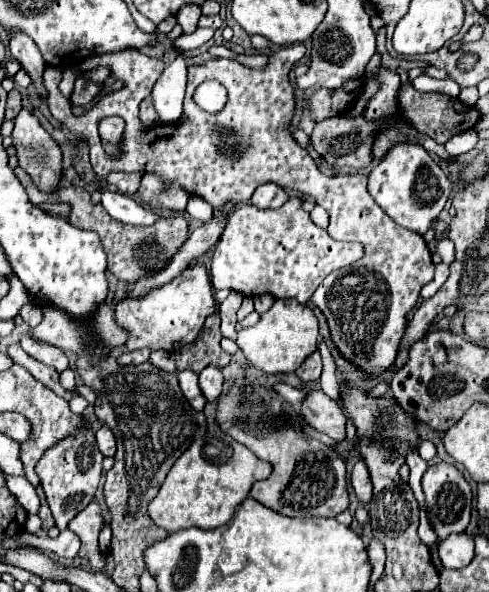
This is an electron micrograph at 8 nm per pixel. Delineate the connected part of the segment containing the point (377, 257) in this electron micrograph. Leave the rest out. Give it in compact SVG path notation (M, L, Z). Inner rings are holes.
M294 43L272 53L264 69L252 69L234 59L210 59L204 65L188 67L188 89L184 99L184 113L188 119L182 125L172 125L172 137L156 137L150 129L144 131L138 121L140 101L152 93L156 79L164 71L164 63L136 49L90 55L78 64L81 70L108 65L112 77L124 81L120 91L102 95L100 101L80 117L74 117L72 105L58 91L62 79L60 69L48 67L44 71L44 87L48 91L48 109L52 117L88 143L92 169L100 177L106 177L110 171L156 173L164 181L178 181L190 195L204 197L214 209L222 209L228 201L248 201L256 187L266 181L312 195L314 201L330 213L328 235L340 241L358 241L364 247L362 259L352 263L348 273L340 273L342 289L326 289L326 281L322 281L312 295L312 303L324 313L332 343L340 355L368 377L378 377L396 359L408 321L406 315L416 307L420 289L434 279L434 263L422 235L396 225L384 211L380 211L366 189L366 173L326 177L318 171L308 151L294 141L288 131L294 115L294 89L288 81L288 73L304 53L306 47ZM208 79L216 79L228 89L228 103L220 113L206 113L192 99L194 89ZM108 115L118 115L126 121L120 157L110 157L98 135L98 121Z

